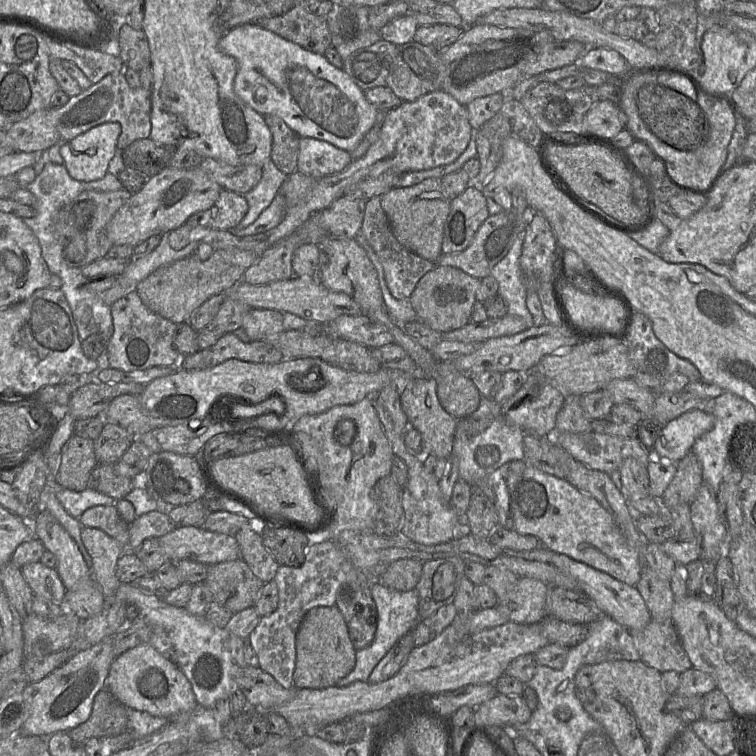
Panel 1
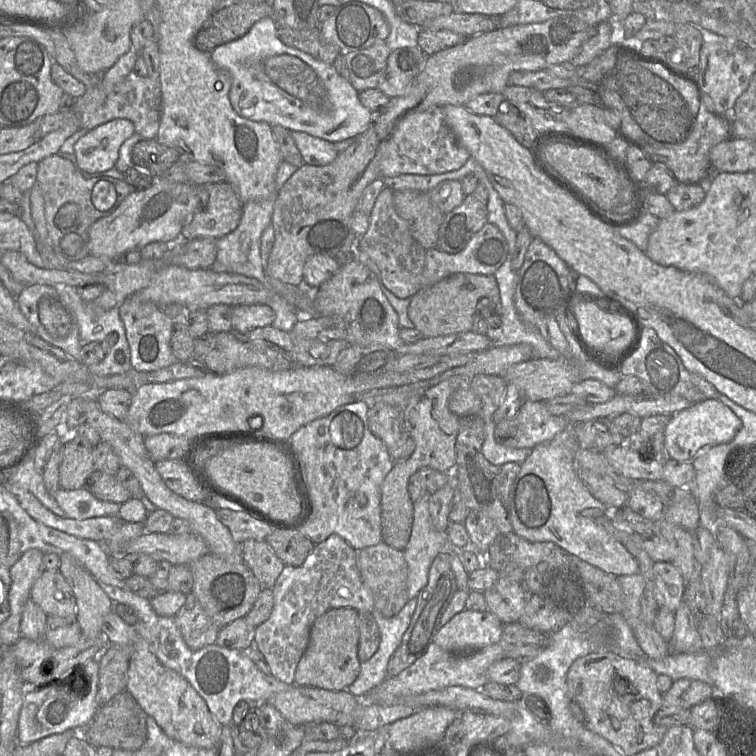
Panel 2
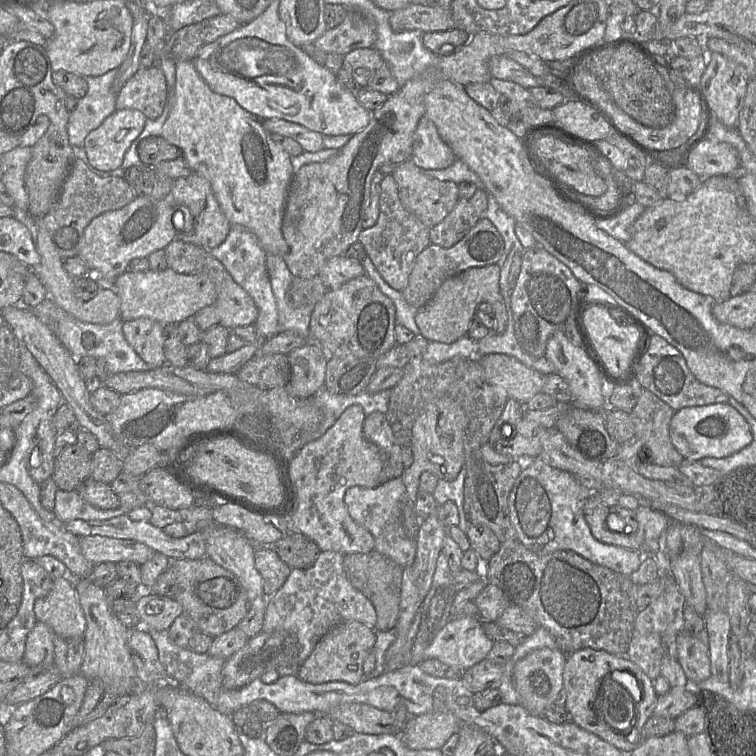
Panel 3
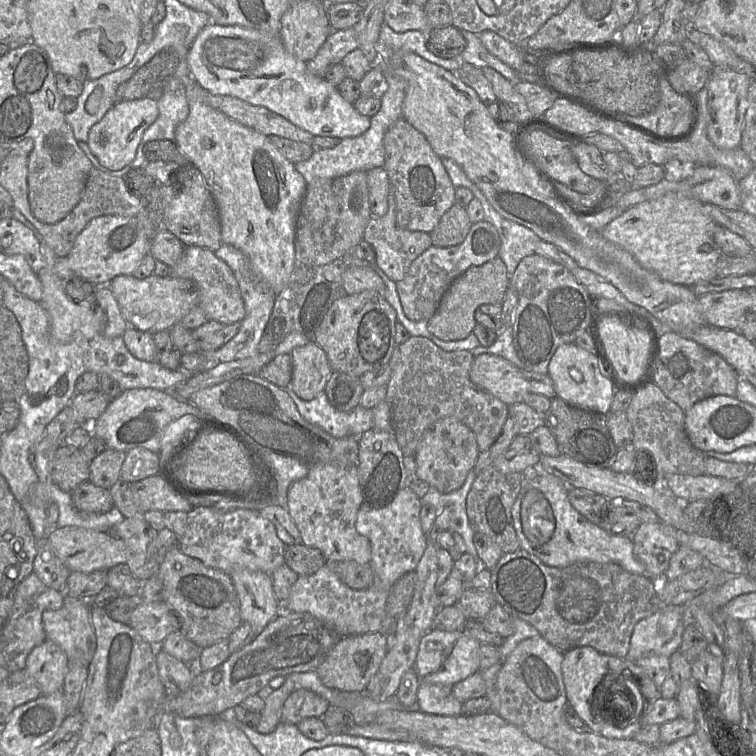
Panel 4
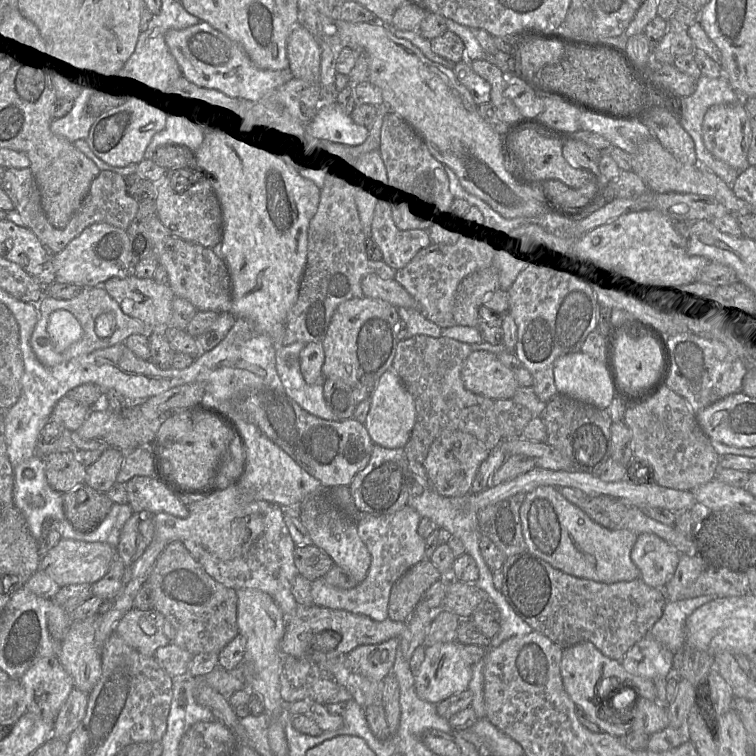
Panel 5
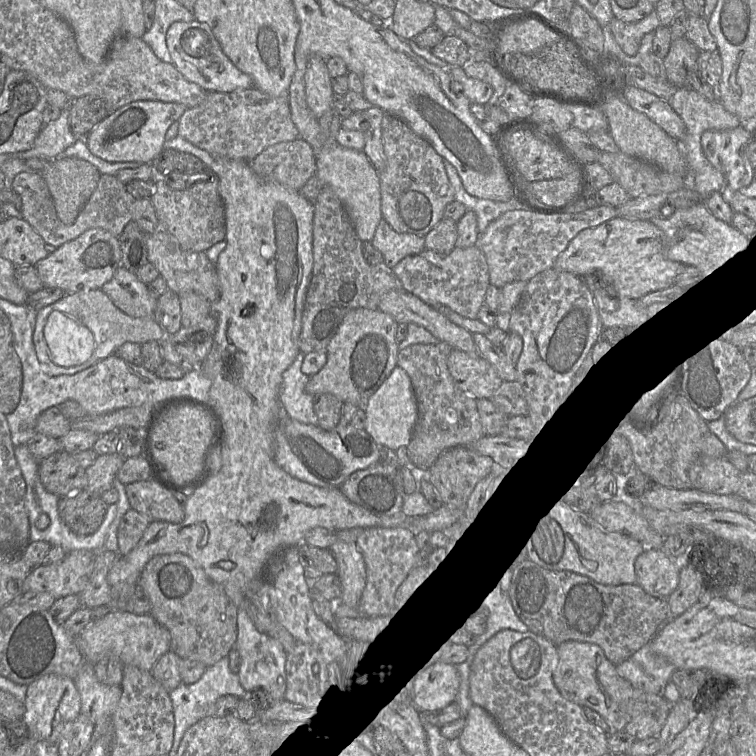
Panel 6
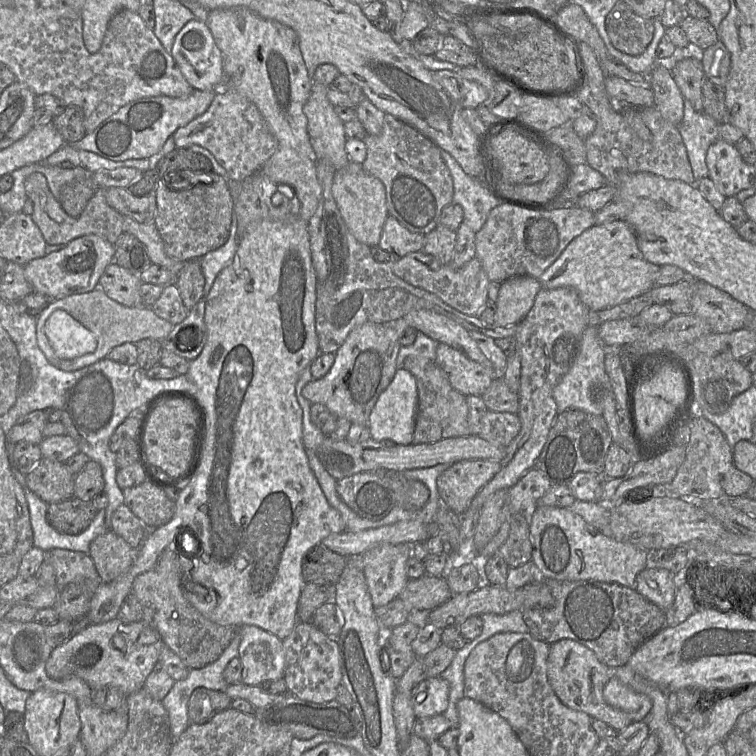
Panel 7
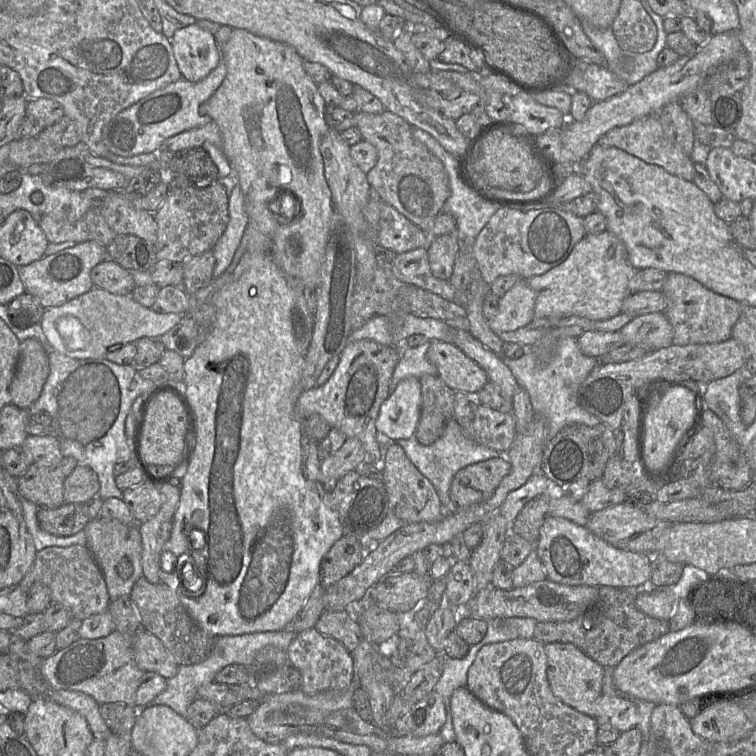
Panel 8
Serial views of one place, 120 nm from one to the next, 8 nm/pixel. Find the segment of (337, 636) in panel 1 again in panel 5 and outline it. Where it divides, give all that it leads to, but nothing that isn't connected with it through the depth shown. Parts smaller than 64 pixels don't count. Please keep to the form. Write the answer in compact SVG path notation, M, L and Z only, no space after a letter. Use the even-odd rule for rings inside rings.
M399 638L362 645L349 652L348 658L355 663L355 671L369 679L381 681L392 672L399 645Z

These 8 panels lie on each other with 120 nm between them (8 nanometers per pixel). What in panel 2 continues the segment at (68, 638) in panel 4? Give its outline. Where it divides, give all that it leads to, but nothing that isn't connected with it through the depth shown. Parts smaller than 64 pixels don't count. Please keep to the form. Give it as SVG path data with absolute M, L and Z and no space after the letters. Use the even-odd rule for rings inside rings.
M45 570L33 583L30 598L46 615L55 615L72 621L76 619L75 597L59 570Z

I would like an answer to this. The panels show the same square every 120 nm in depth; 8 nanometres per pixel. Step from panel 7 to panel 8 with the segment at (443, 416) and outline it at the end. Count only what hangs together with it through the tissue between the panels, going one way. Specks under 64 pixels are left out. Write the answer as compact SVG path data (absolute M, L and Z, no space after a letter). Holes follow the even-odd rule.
M423 375L421 384L421 413L414 436L422 445L438 440L446 422L453 418L455 391L438 375Z

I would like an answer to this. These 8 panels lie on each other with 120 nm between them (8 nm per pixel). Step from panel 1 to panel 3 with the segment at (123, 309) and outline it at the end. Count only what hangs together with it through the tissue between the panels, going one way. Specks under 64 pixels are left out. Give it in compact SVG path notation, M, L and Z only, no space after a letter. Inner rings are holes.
M138 318L122 323L125 339L151 368L167 364L164 356L163 327L164 324L150 318Z

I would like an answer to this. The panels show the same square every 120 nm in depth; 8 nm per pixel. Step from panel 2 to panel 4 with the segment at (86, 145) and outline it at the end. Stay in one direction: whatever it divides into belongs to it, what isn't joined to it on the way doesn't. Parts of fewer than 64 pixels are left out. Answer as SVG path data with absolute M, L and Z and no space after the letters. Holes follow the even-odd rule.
M152 98L118 101L89 131L88 147L100 164L120 170L132 163L144 131L157 119L158 102Z

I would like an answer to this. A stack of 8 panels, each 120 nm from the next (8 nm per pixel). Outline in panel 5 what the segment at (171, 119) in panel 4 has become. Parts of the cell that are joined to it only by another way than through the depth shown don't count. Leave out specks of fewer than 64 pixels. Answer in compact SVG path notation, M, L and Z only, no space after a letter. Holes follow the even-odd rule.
M184 113L176 120L169 120L165 128L151 139L143 160L151 160L155 150L164 145L183 146L194 153L204 141L204 134L196 127L191 114L196 113Z

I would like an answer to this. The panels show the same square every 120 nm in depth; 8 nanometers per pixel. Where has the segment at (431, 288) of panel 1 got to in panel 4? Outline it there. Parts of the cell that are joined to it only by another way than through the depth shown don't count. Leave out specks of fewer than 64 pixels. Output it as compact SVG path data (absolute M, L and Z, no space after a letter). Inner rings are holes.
M500 257L480 265L469 267L456 278L442 296L434 315L427 321L428 330L443 341L463 340L473 331L476 309L484 304L502 304L509 287L507 269Z

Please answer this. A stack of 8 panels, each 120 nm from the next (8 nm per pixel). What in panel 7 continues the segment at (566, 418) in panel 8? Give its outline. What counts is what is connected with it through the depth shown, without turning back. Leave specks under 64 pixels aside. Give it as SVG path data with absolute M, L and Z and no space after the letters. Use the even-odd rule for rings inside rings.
M588 326L583 332L578 356L570 370L561 378L553 389L557 412L578 409L593 415L602 415L602 407L593 400L593 390L610 387L610 380L605 372L604 359L607 349L598 335L597 326Z

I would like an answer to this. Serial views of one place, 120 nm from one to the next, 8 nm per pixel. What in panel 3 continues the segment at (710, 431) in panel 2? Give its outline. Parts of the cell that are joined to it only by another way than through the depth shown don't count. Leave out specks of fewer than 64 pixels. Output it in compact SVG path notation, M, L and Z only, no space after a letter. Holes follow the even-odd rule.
M728 403L686 407L675 411L670 422L670 438L676 450L689 461L705 457L724 458L748 446L752 432L745 418Z

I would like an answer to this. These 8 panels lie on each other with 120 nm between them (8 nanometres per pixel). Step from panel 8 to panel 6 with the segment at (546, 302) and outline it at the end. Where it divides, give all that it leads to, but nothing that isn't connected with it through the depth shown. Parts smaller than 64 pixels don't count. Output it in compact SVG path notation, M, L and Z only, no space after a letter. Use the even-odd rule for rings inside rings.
M616 216L580 231L557 257L553 267L579 277L598 273L614 288L617 297L638 299L671 284L680 263L666 257L664 235L652 221Z

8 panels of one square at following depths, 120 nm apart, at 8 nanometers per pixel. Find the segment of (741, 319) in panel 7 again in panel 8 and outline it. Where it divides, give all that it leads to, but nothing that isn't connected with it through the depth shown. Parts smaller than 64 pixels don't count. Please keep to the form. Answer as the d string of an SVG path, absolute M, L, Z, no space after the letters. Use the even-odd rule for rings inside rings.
M669 272L661 289L667 300L664 312L673 327L673 344L712 344L732 338L732 329L742 317L742 304L715 293L695 279L684 274Z

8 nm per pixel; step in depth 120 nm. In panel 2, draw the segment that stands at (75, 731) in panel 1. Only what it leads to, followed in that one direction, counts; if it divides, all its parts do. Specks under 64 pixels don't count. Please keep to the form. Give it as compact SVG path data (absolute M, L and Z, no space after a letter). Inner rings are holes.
M124 691L101 705L92 720L81 729L79 736L95 748L106 746L112 749L136 751L147 739L147 717L136 700Z

